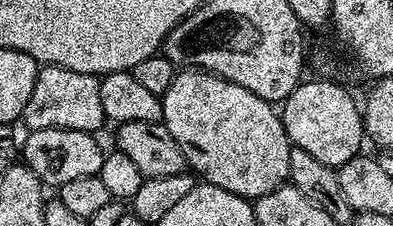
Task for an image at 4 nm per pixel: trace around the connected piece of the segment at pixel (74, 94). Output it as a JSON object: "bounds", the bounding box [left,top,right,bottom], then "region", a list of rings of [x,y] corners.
{"bounds":[22,65,106,135],"region":[[[46,65],[41,68],[38,79],[34,79],[34,91],[30,95],[30,100],[26,102],[24,108],[24,116],[22,125],[25,125],[25,130],[31,131],[34,129],[69,129],[70,131],[86,131],[87,133],[96,135],[99,134],[99,129],[106,125],[106,118],[102,111],[102,91],[100,90],[100,77],[95,73],[83,73],[82,71],[70,71],[66,67],[58,67],[57,65]]]}

